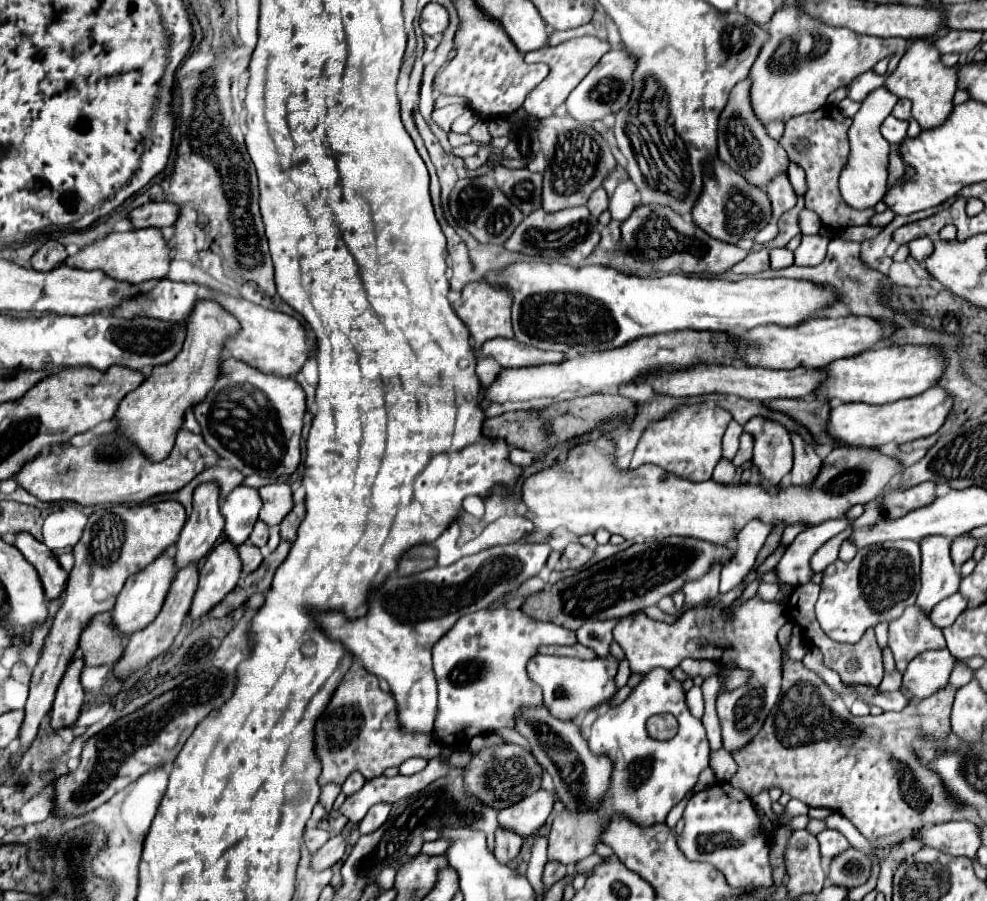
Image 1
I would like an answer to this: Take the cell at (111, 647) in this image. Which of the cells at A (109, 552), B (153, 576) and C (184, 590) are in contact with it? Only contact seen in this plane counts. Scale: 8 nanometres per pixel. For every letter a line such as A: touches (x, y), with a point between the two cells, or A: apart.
A: touches (87, 625)
B: touches (115, 626)
C: touches (122, 652)

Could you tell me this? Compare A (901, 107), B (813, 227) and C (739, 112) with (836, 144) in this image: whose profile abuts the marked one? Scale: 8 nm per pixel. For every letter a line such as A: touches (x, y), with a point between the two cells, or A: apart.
A: apart
B: touches (814, 212)
C: touches (784, 149)

